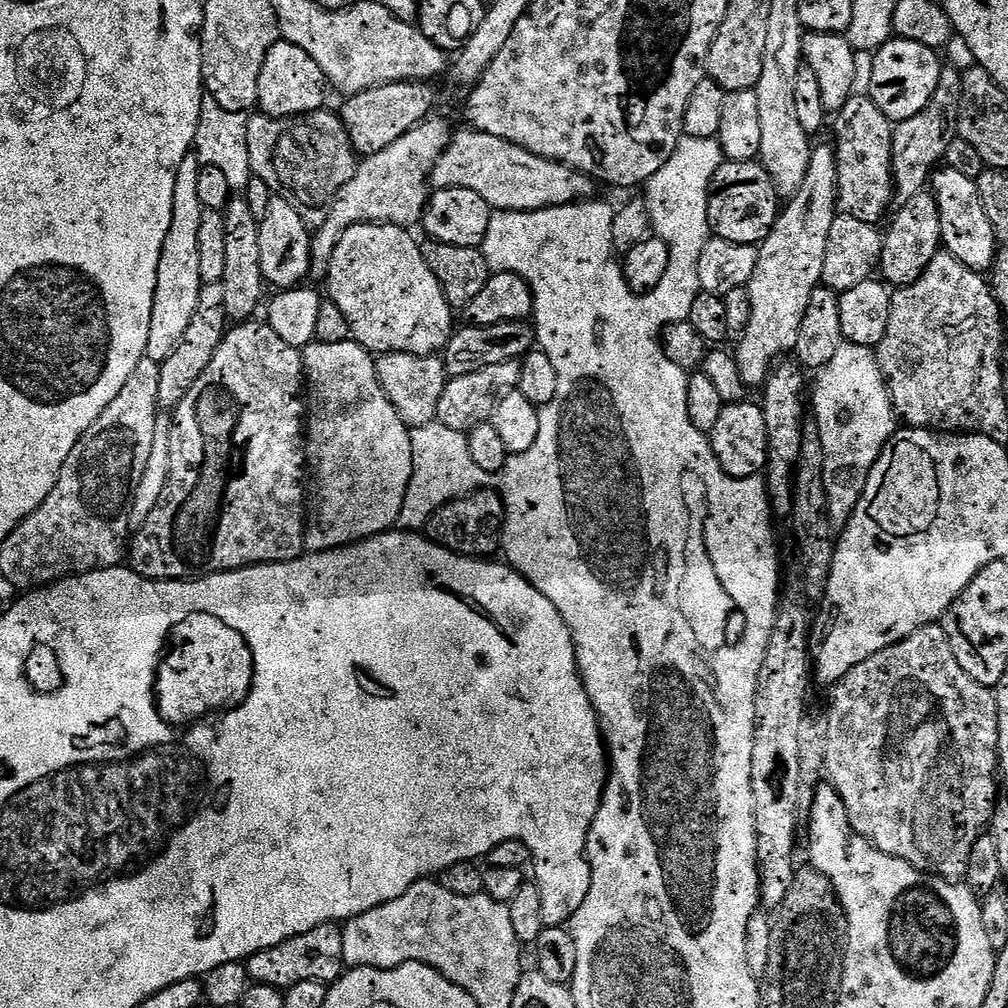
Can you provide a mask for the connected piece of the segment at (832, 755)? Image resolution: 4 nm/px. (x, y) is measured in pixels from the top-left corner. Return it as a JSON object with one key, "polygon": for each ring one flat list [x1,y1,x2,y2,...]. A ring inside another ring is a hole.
{"polygon":[[939,623,927,624,914,634,910,634,902,642,891,644,886,650,866,658,858,666,850,670,835,685,832,696,832,709,826,712,829,720,829,742,827,743,824,772,837,794,846,806,846,814,852,823,852,830,862,838,866,838,878,850,890,854,894,858,902,858,910,862,920,872,927,872,930,876,940,876,944,880,963,881,968,874,970,850,974,850,974,842,985,835,991,825,992,812,996,808,998,793,996,793,996,776,1000,753,998,752,998,706,993,689,982,686,958,666,958,658,954,658,954,650,950,646,950,638,946,638,943,627]]}

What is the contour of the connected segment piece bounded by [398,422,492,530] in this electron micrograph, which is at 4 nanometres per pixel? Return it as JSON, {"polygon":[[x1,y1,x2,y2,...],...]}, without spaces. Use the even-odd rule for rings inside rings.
{"polygon":[[433,422,411,429,411,434,412,477,406,490,406,498,402,502,398,524,404,530,420,530,436,511,451,500,468,496,481,488,488,488,488,478,492,473,487,472,480,476,480,472,476,472,474,458,468,460,470,450,464,452,464,443,468,441,468,437,463,432,450,430,450,426]]}

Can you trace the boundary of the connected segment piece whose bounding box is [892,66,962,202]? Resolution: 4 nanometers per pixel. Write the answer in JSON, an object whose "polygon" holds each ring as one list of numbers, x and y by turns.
{"polygon":[[944,66,941,70,941,80,938,82,937,90,934,96,930,98,929,104,920,113,912,118,906,118,905,121,897,123,893,131,892,144,892,182,895,185,895,199,903,202,914,198,929,187,932,173,936,171,940,160,952,148,952,143,957,143,958,118,960,117,960,107,962,106,962,72,958,67,950,68]]}

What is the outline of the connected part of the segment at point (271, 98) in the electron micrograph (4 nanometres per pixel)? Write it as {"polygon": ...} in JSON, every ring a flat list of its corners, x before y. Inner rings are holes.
{"polygon":[[281,38,266,54,262,66,261,78,258,79,258,108,263,115,279,120,287,120,290,116,305,116,307,112,318,112,325,107,324,88,324,71,318,62,314,62,306,50,298,50,298,46]]}

